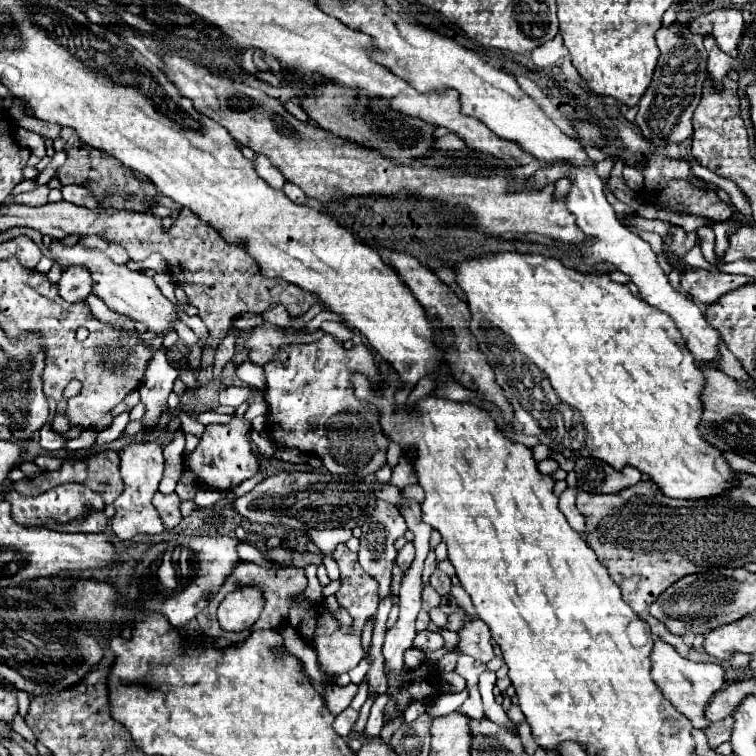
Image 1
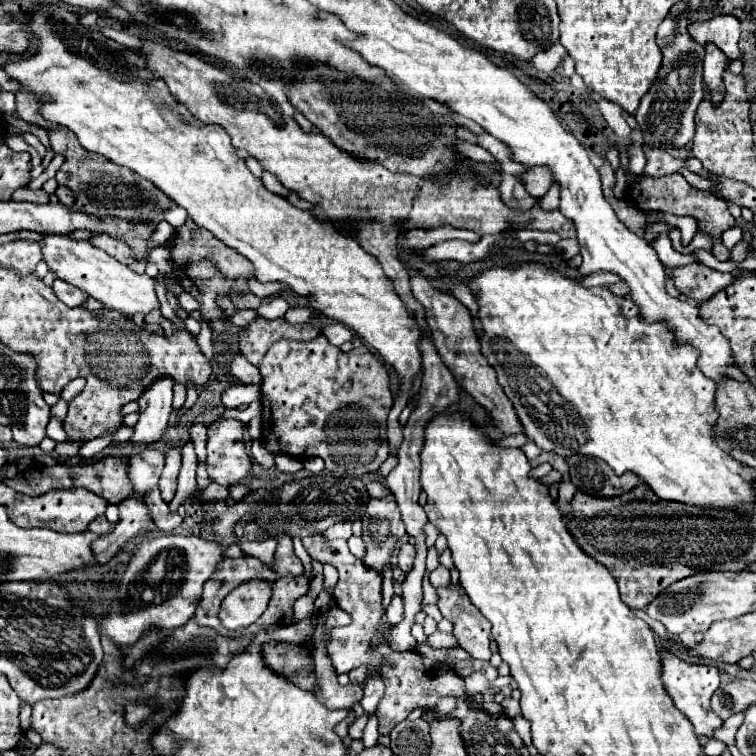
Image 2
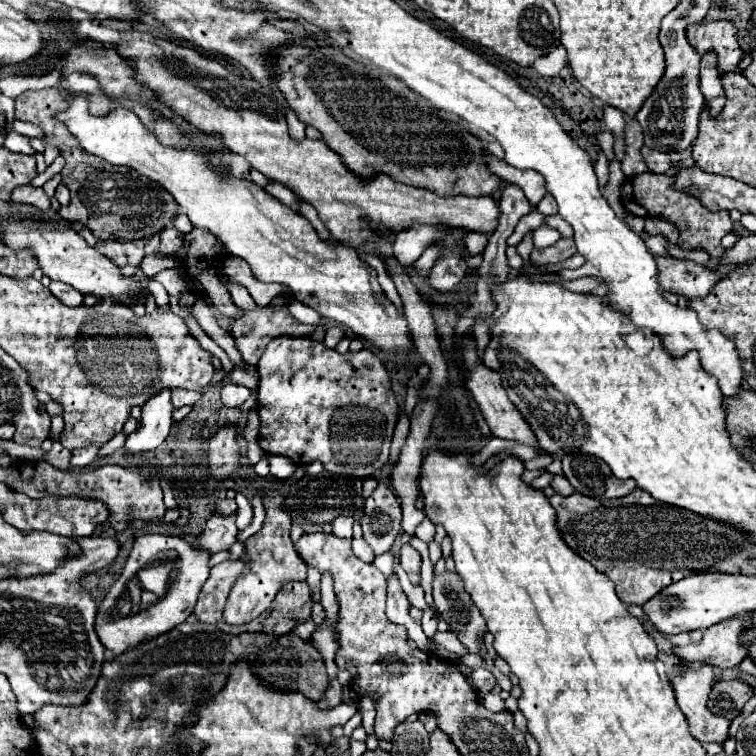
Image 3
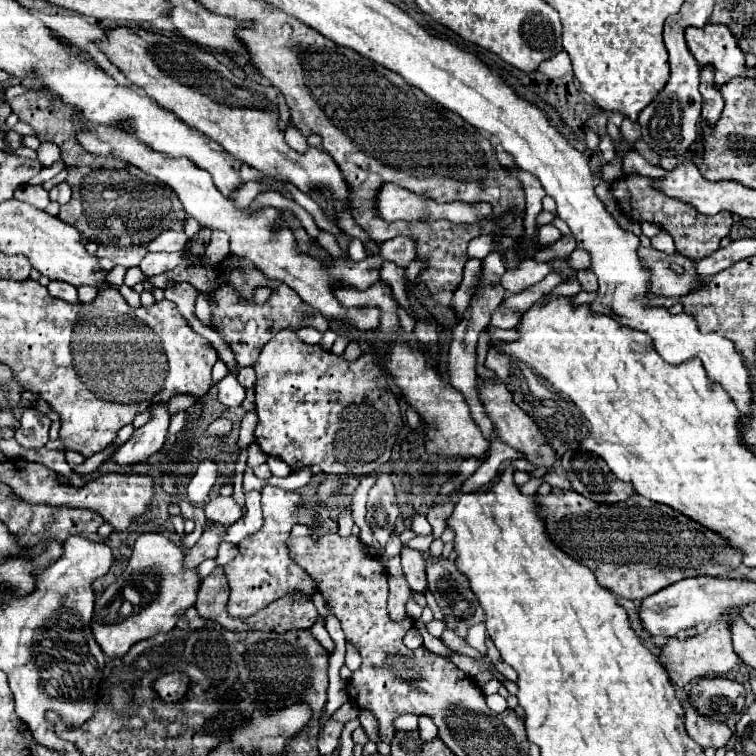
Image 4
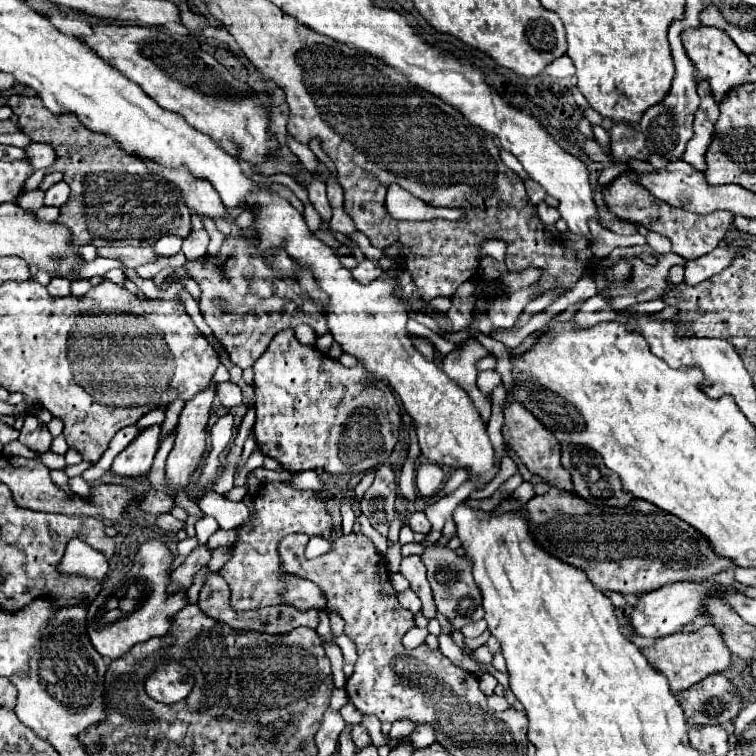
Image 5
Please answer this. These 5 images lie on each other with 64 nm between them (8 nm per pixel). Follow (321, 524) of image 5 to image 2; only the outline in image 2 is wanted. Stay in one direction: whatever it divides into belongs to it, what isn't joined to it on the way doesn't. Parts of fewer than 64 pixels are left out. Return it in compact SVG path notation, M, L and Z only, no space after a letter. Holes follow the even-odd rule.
M276 534L278 538L276 554L276 572L280 576L298 576L304 573L304 567L300 559L295 555L292 539L282 534ZM250 580L234 588L222 602L218 618L228 630L244 630L254 624L266 610L270 600L270 584Z

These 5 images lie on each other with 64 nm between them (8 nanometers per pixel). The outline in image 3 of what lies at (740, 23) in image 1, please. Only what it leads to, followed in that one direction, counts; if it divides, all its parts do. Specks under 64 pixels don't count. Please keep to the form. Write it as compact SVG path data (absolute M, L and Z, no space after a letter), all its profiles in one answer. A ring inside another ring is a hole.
M716 20L710 24L692 24L686 28L686 36L700 54L706 50L718 52L720 72L738 72L742 50L736 40L736 26L730 20Z

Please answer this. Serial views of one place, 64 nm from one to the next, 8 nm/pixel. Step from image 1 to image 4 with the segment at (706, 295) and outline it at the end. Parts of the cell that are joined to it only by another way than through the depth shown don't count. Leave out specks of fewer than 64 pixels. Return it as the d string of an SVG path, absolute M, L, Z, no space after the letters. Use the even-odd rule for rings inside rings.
M644 248L640 254L644 254L644 258L648 258L648 266L652 266L652 294L684 296L704 286L704 280L696 274L696 262L690 258L684 258L682 254L664 254L654 248ZM674 262L684 268L682 274L676 274L670 268Z

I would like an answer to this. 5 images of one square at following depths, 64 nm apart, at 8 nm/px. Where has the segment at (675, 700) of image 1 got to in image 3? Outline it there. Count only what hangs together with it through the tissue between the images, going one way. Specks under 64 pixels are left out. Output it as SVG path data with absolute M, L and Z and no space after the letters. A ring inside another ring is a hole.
M676 662L672 666L672 674L670 674L670 684L672 684L672 690L676 694L676 702L680 706L680 710L684 712L688 724L690 724L690 732L696 740L700 740L702 744L708 744L708 742L724 742L726 740L726 734L728 734L728 726L730 722L718 714L712 714L708 710L708 694L712 692L714 684L716 684L716 674L714 674L714 668L708 666L708 664L701 664L699 662L690 663L688 665L682 664L682 662Z

